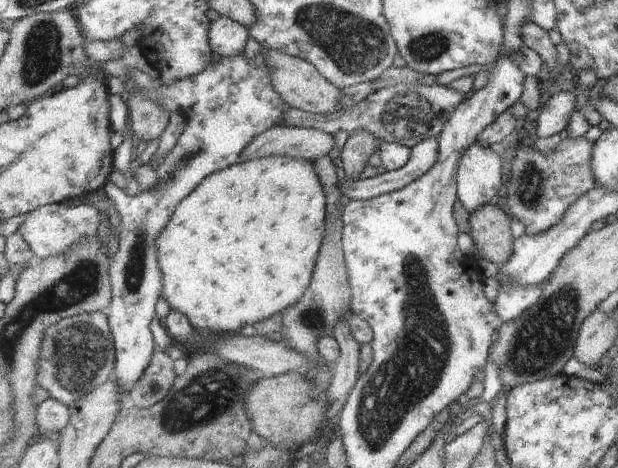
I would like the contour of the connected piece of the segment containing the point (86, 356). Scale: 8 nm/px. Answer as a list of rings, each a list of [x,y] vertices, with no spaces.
[[[96,311],[61,320],[45,334],[39,360],[39,384],[51,397],[69,407],[86,394],[92,394],[114,378],[117,367],[117,346],[108,312]]]

